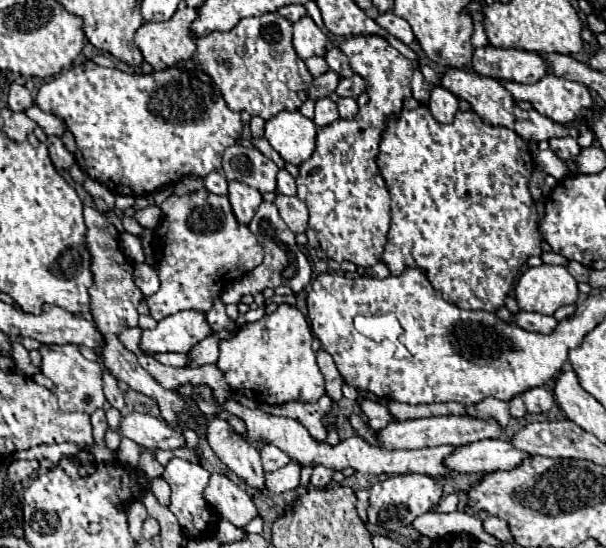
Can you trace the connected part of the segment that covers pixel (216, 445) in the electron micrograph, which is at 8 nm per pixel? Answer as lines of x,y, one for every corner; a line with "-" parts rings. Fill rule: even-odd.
211,418
207,428
207,440
213,448
213,452
219,456
219,460
237,474
247,486
263,492
265,490
265,470
261,466
261,456
255,446
249,446
249,442
235,434
233,428
221,420

